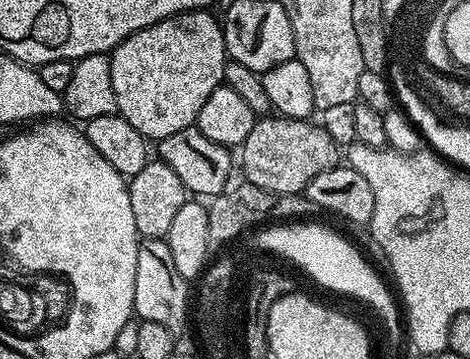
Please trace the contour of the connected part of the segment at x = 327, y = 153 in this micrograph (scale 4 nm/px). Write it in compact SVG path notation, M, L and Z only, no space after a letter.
M278 115L260 116L239 148L242 178L279 197L302 194L313 177L335 167L339 161L338 145L320 124L312 123Z

